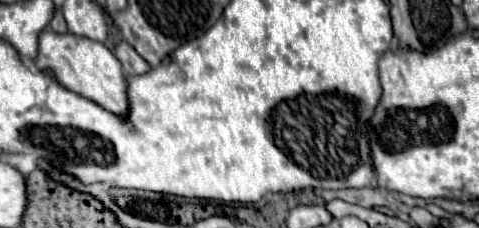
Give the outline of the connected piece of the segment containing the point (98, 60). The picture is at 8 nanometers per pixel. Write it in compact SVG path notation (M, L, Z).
M44 30L40 34L40 48L36 68L56 76L56 82L70 92L76 92L104 110L126 118L128 116L128 84L120 60L102 44L74 34L54 34Z

